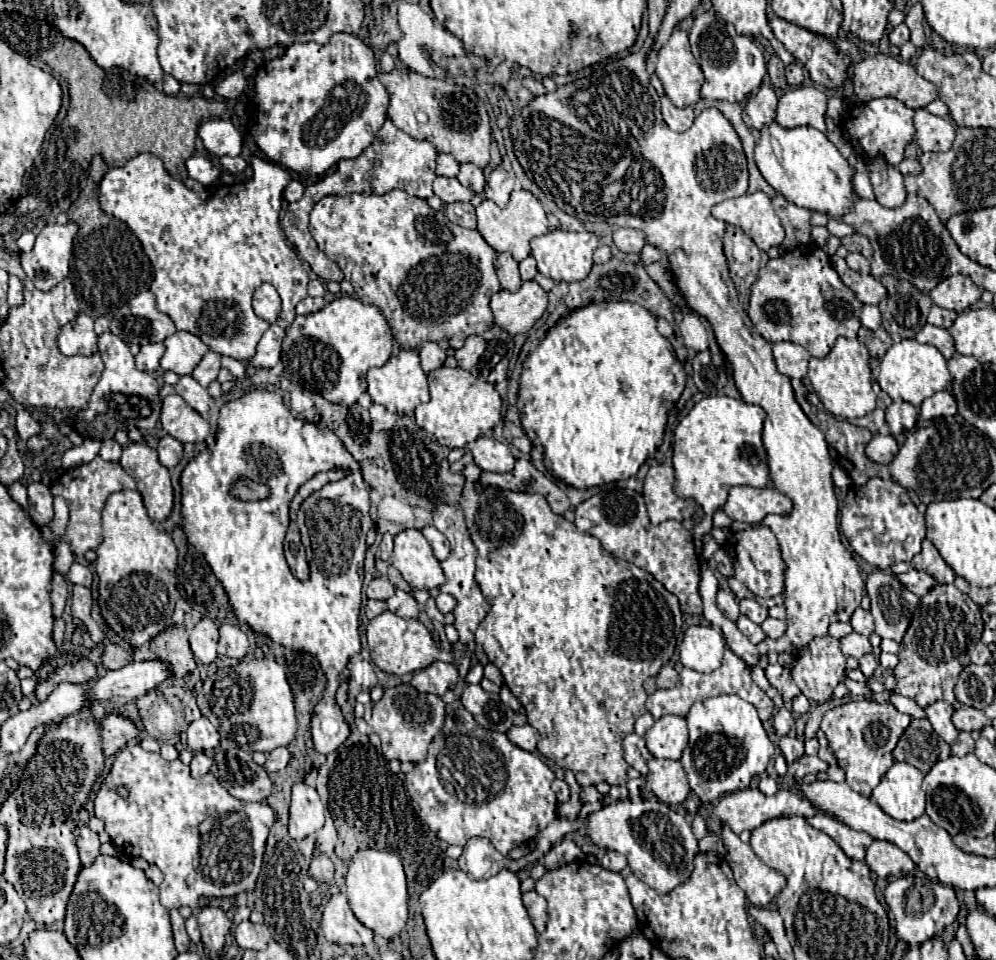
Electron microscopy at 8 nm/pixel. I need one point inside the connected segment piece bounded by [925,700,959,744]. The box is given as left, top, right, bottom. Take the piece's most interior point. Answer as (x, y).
(939, 713)

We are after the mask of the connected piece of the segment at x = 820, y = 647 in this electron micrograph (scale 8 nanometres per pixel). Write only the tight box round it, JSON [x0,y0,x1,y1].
[791,638,845,702]

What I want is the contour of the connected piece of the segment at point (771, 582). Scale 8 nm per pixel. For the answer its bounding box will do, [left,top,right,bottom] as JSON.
[723,526,783,598]

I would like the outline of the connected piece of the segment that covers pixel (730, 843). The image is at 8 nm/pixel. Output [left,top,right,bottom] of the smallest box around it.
[723,826,785,908]

